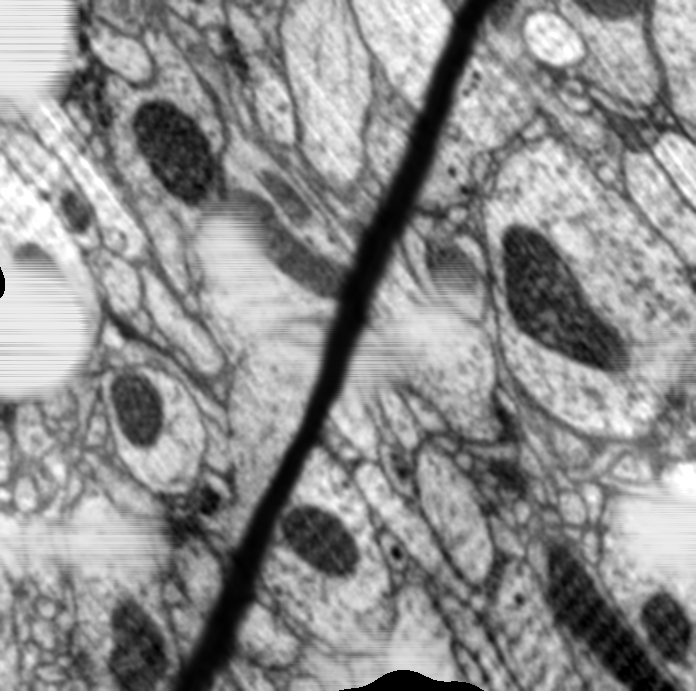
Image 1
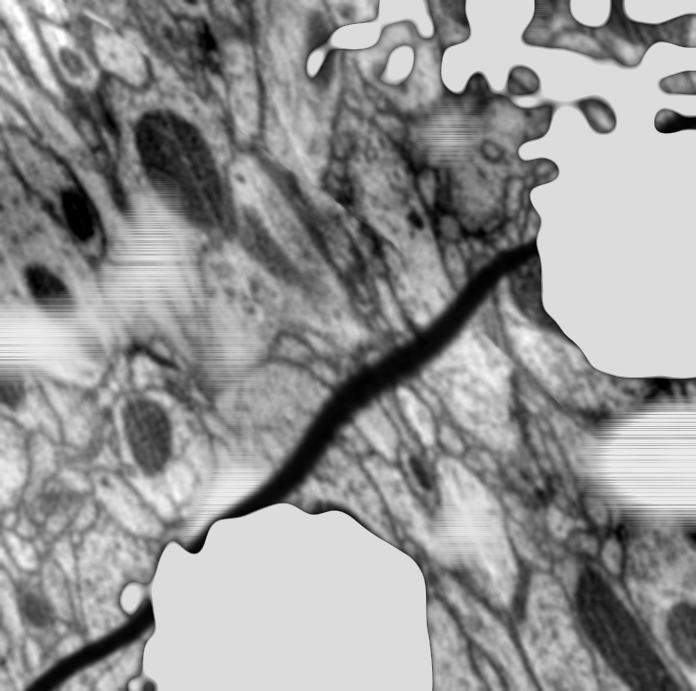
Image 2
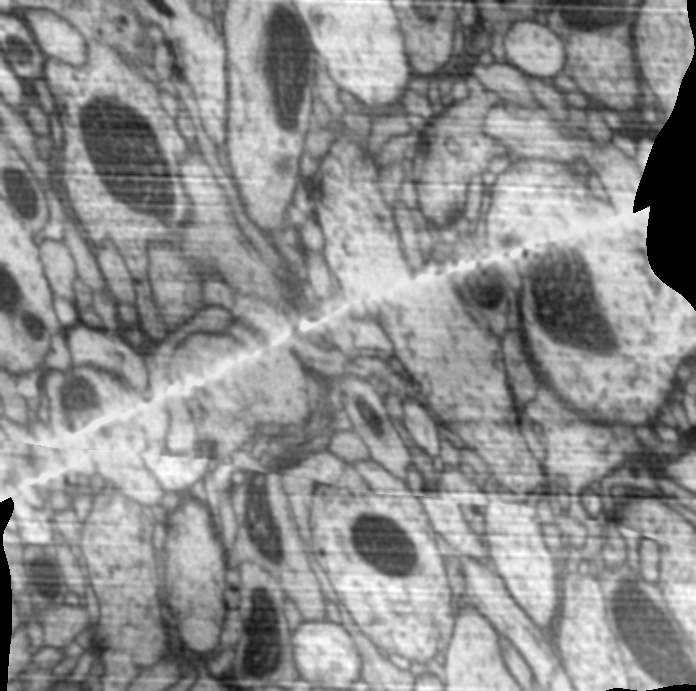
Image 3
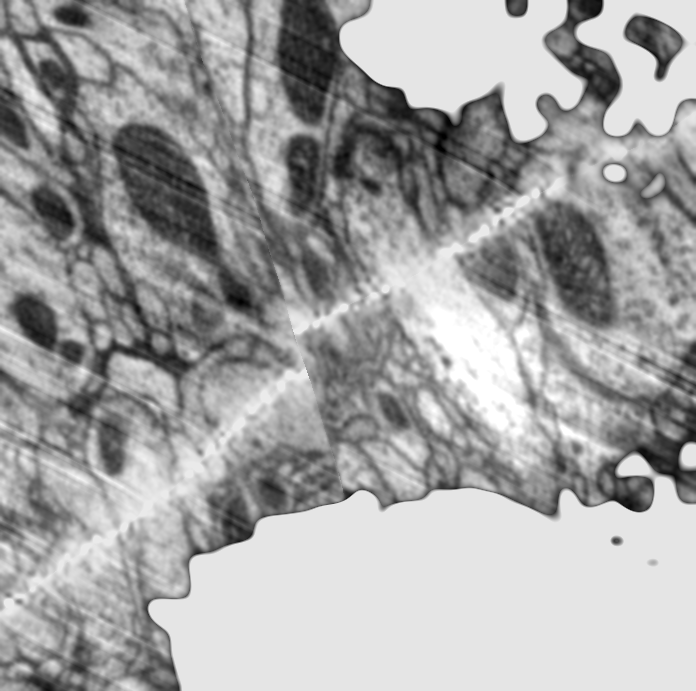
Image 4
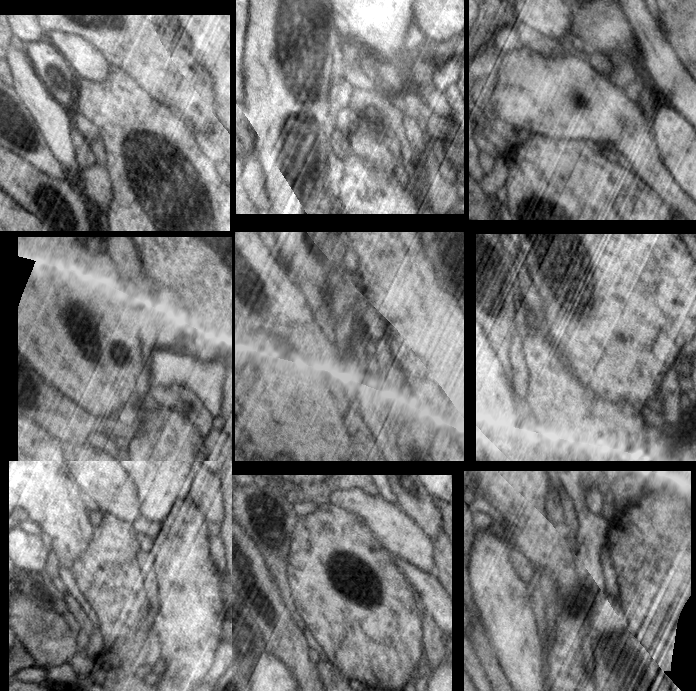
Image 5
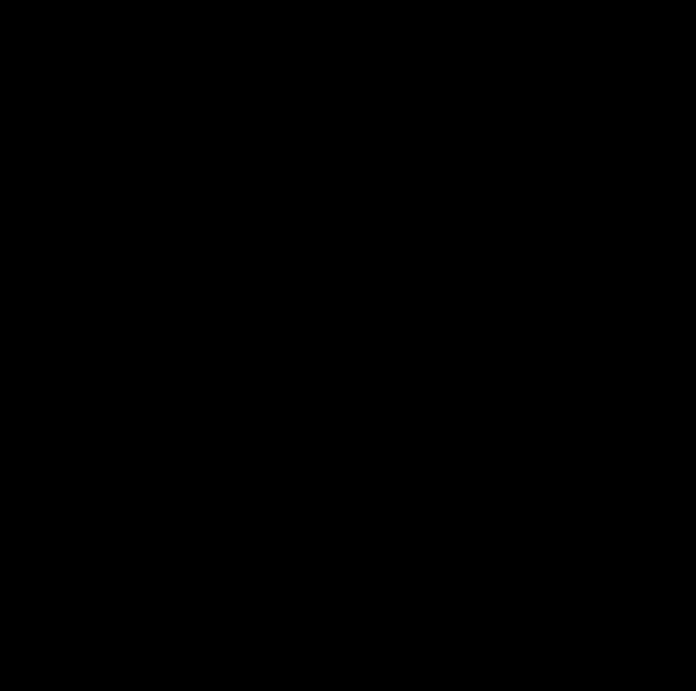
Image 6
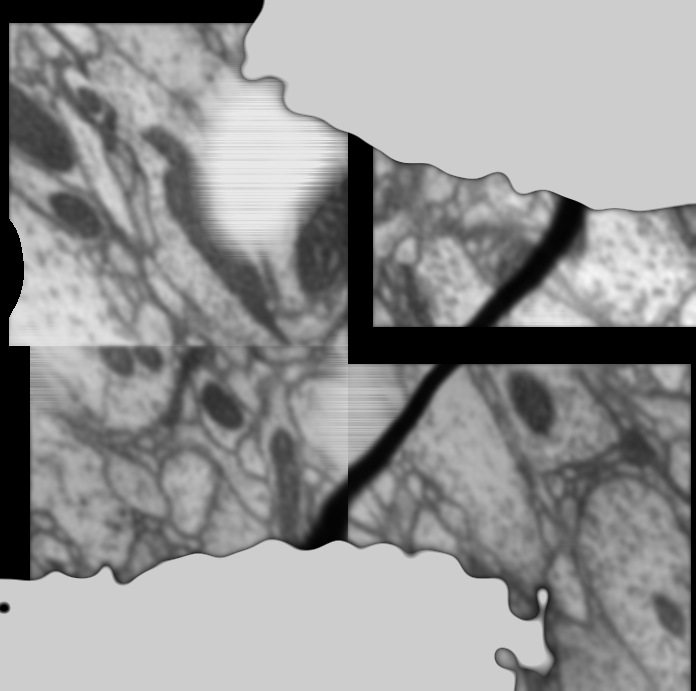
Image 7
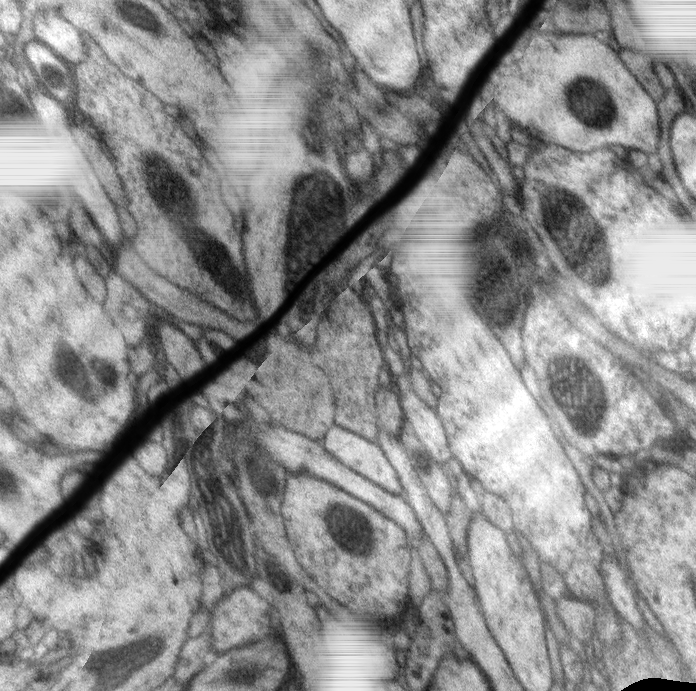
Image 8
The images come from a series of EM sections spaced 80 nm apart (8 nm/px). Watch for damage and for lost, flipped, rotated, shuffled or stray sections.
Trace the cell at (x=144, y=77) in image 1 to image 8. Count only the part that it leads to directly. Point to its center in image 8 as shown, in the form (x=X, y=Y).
(x=52, y=29)

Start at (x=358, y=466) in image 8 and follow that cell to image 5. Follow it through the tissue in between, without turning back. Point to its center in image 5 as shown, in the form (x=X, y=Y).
(x=399, y=534)

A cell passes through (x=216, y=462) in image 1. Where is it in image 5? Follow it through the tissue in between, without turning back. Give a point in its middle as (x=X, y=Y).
(x=220, y=458)

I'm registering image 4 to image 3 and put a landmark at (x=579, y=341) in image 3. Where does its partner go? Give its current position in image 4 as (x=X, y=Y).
(x=592, y=324)

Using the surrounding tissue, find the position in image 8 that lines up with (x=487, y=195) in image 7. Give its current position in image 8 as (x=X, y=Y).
(x=449, y=186)

